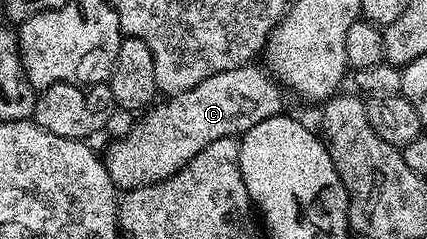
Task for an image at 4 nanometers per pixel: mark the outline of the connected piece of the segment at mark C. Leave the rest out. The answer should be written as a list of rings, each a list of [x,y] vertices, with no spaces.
[[[253,63],[240,66],[236,70],[224,70],[220,74],[212,74],[212,78],[204,78],[192,90],[173,93],[161,104],[155,103],[145,109],[137,117],[138,120],[130,128],[127,136],[122,136],[107,152],[104,152],[104,163],[108,174],[112,178],[115,189],[129,190],[132,188],[145,188],[148,184],[159,184],[183,168],[204,146],[217,140],[228,140],[241,137],[252,126],[264,122],[273,116],[283,115],[287,93],[281,84],[270,75],[265,67],[254,68]]]

